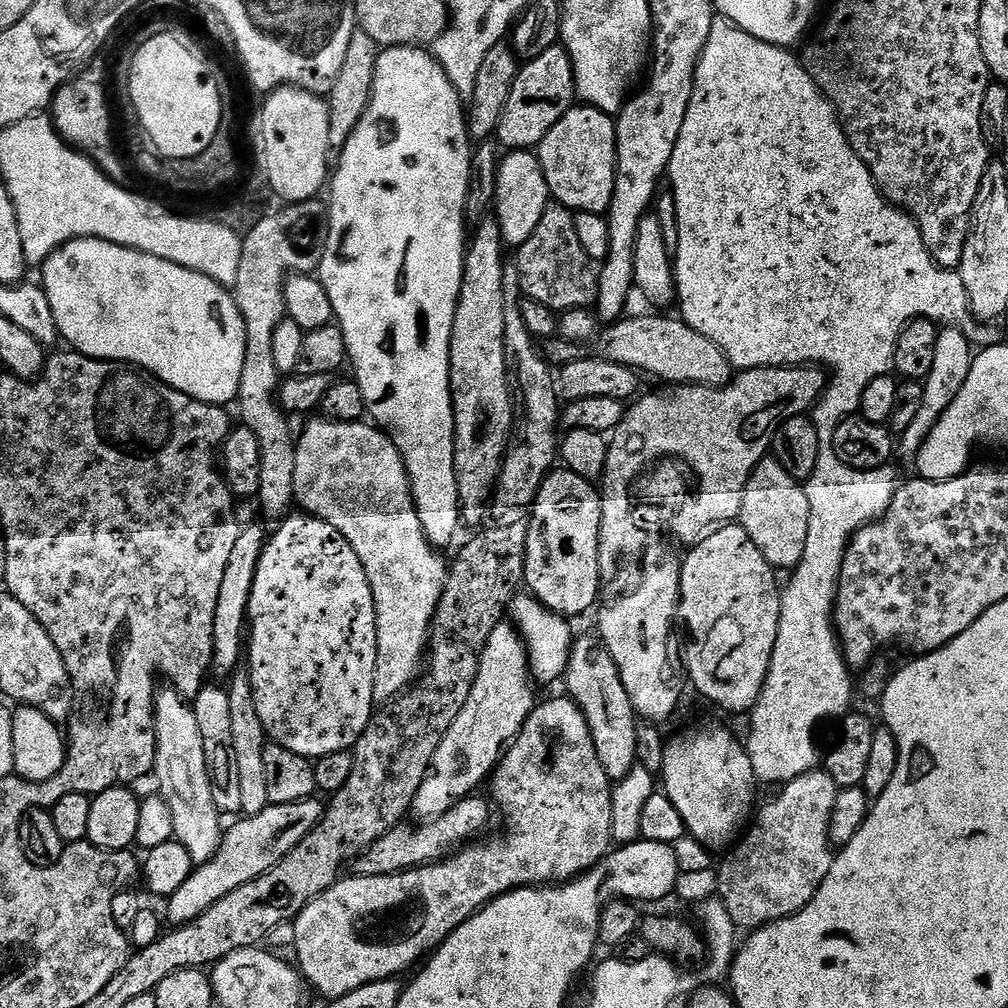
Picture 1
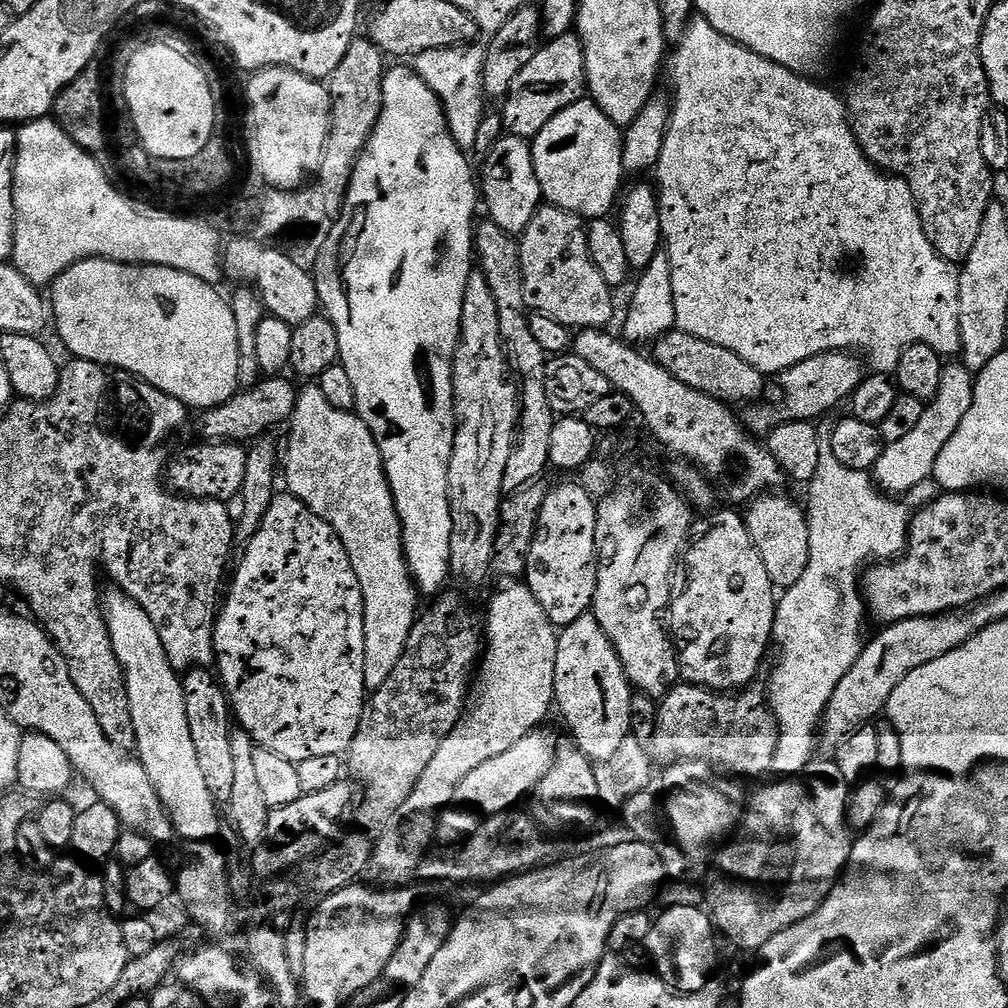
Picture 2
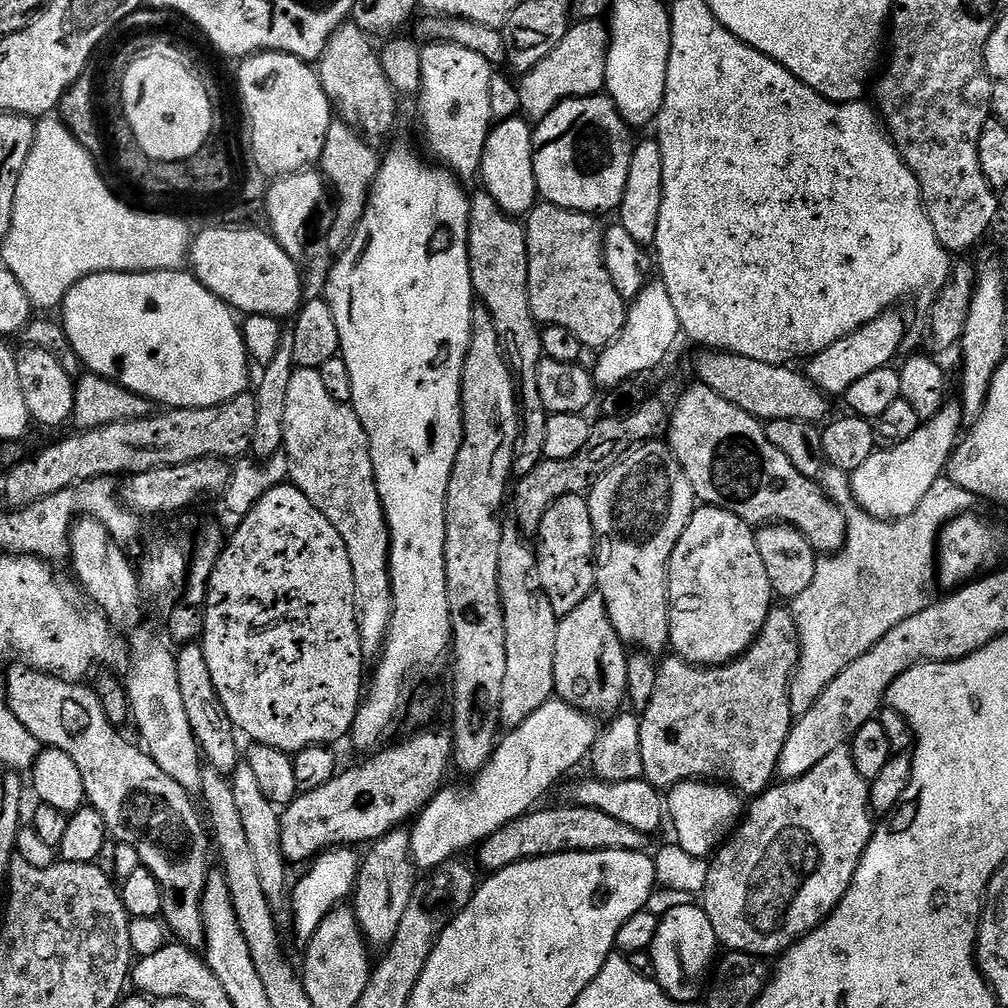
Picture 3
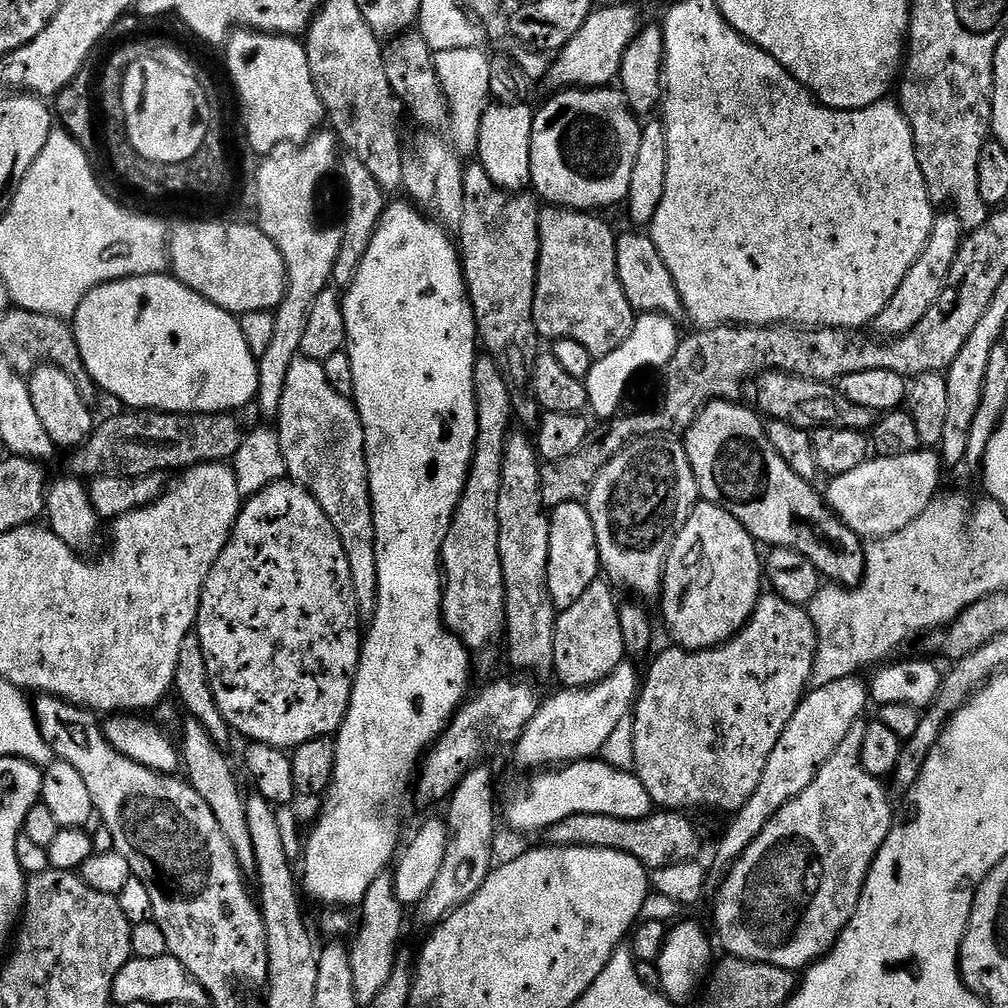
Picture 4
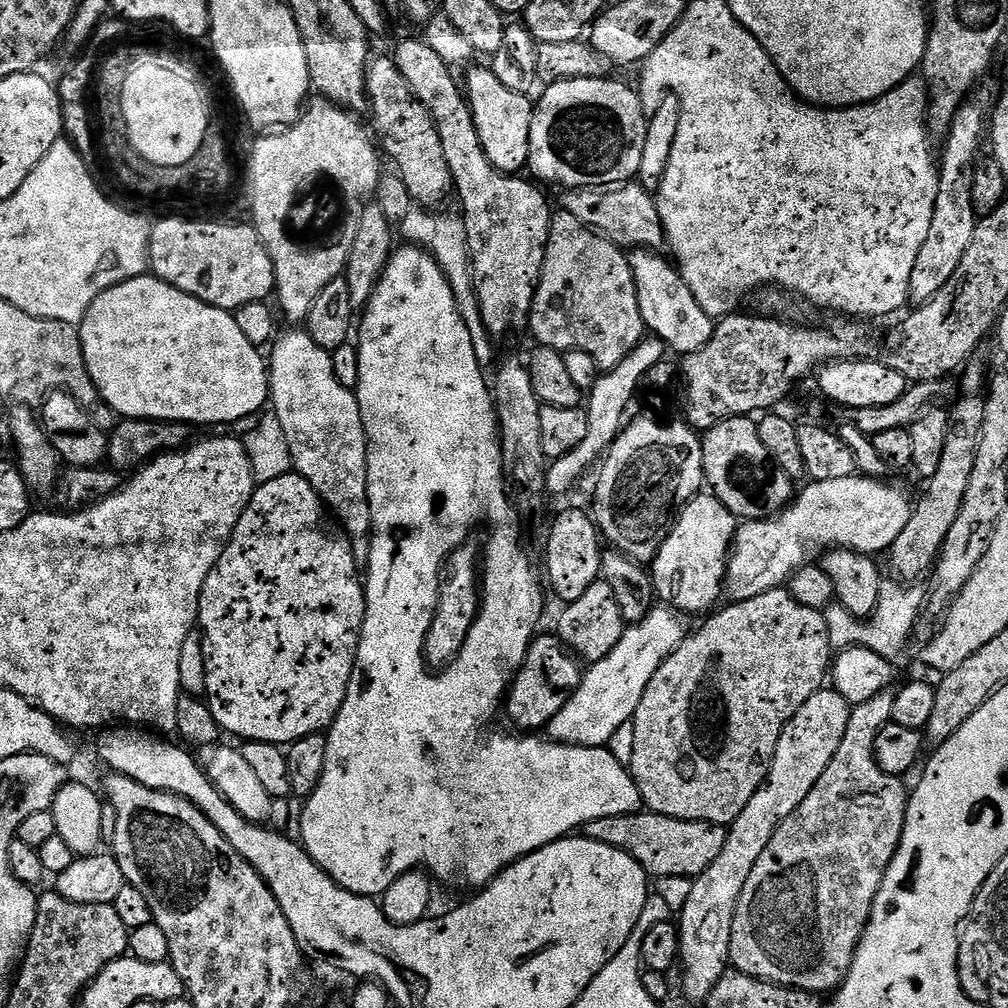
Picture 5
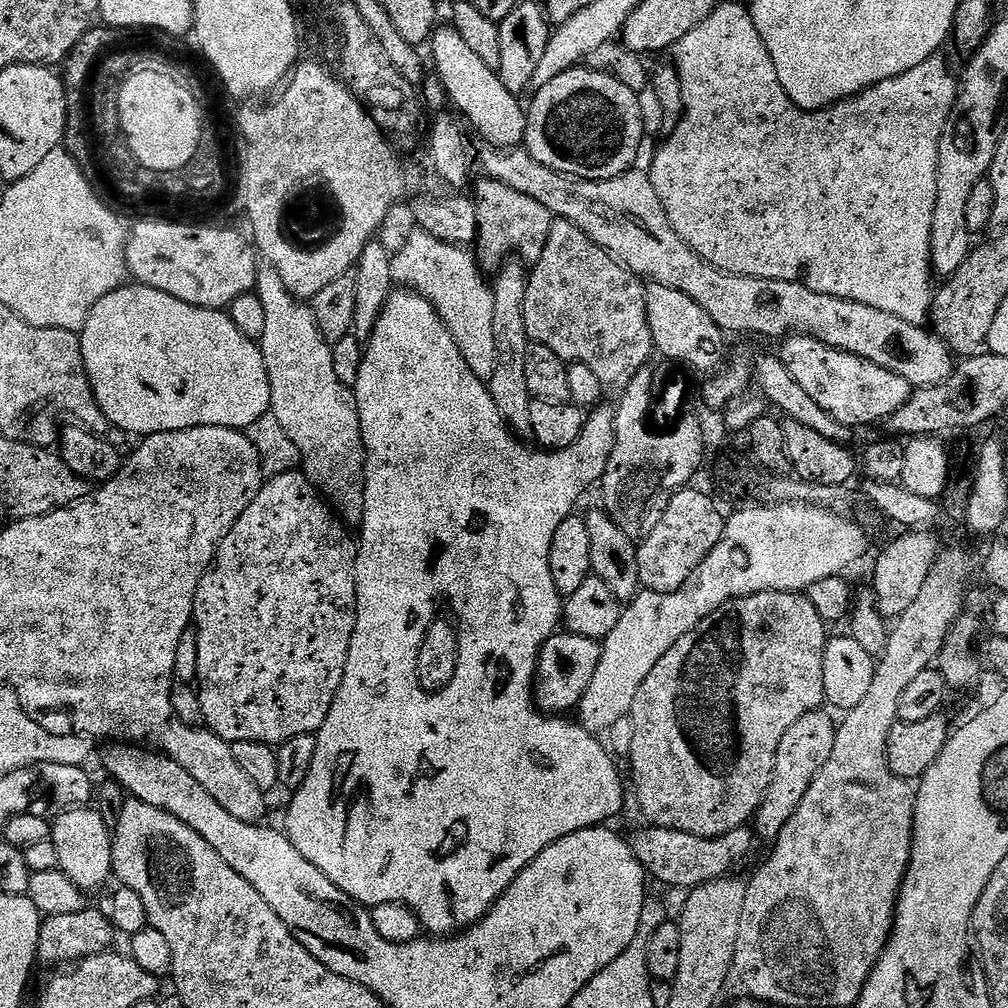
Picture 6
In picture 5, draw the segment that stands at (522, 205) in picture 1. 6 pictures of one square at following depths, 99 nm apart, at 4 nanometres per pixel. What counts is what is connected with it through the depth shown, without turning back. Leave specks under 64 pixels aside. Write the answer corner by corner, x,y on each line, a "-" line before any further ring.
491,67
472,68
468,72
466,84
468,104
472,107
472,117
482,150
486,158
500,172
520,174
528,168
530,154
530,122
532,121
533,101
525,93
506,90
502,82
493,74

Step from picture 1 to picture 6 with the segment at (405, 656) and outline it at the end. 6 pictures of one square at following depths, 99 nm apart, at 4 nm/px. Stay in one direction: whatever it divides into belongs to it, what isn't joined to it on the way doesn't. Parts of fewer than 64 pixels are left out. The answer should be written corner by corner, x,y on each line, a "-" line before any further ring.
264,266
257,271
254,295
262,298
262,307
266,309
266,330
258,341
258,347
264,356
266,374
270,382
272,395
270,411
274,417
278,418
286,434
290,436
291,442
300,451
302,471
309,482
339,513
345,525
359,526
364,522
364,507
366,506
364,439
353,389
338,382
338,374
334,374
332,345
318,330
318,322
314,318
311,307
292,296
290,290
286,290
286,282
282,282
282,278
278,278
278,274
273,272
271,267

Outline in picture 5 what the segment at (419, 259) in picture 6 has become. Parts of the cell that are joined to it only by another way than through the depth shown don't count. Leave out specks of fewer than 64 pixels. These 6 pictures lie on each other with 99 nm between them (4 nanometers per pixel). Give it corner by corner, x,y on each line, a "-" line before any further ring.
414,210
408,217
402,221
404,236
409,245
417,248
423,248
429,256
436,259
444,276
450,284
450,290
456,299
458,310
466,322
470,332
470,338
474,344
474,354
482,366
488,366
492,360
493,341
488,335
482,314
480,313
480,303
476,297
475,290
472,289
472,268
468,264
468,243
466,242
466,226
463,219
452,216
443,216
440,210

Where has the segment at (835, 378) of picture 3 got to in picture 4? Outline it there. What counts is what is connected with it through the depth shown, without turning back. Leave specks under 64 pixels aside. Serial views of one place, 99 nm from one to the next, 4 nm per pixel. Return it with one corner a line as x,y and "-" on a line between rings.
951,210
941,212
944,213
941,216
939,213
933,219
930,238
926,242
922,254
914,262
914,266
910,266
906,278
902,278
902,286
898,286
898,290
894,290
894,298
890,298
890,302
886,302
882,314
873,318
870,328
877,337
897,338
912,332
914,326
918,326
918,322
922,322
922,318
926,318
927,312
935,304
940,303
942,294
948,285
952,263
966,235
955,212

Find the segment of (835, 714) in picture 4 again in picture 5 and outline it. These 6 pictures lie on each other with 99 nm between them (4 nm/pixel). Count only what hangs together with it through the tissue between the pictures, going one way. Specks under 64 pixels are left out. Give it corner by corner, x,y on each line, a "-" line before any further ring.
821,690
810,697
806,706
802,706
802,710
794,714
794,718
790,718
790,722
782,730
782,738
778,738
768,779
754,794
754,798
750,798
750,803
742,809
742,814
738,814
736,821
728,828
726,846
722,846
722,854
718,854
718,858
714,858
714,862
706,866
706,870
702,870
700,876
692,880
690,898
678,913
680,930
678,964
681,969
684,967
684,977
680,980
681,986
684,987
684,996
688,1000
693,1000
696,1006
703,1005
710,990
718,986
718,978
722,978
722,974
729,971
728,955
730,934
734,930
734,914
738,906
738,898
742,894
742,886
746,886
746,878
750,878
750,870
754,870
754,862
758,862
762,850
766,850
770,838
774,838
774,830
778,830
778,826
782,826
782,822
786,822
786,818
790,818
790,814
794,814
794,810
798,810
802,802
806,802
806,794
810,794
818,778
826,774
826,766
830,766
830,758
834,758
838,746
842,746
842,738
846,738
846,726
850,726
852,710
853,705
848,704
846,698
842,698
835,690

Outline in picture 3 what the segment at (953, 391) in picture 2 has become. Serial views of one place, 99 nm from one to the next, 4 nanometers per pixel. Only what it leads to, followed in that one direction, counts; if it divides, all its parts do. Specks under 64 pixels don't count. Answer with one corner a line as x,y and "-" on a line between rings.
945,404
934,418
923,421
920,428
914,430
914,435
902,442
902,446
877,450
873,456
866,458
863,466
858,466
858,470
851,473
853,500
862,511
879,520
901,520
914,514
922,498
926,498
930,486
945,475
952,453
962,439
960,428
964,427
964,409
960,404

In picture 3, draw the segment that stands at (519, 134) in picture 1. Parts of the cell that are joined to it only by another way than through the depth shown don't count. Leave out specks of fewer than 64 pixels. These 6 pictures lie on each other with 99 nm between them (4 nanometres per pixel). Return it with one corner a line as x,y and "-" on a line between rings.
603,19
576,20
569,27
566,38
562,38
542,62
519,77
520,112
529,121
539,122
564,100
601,95
605,91
609,35

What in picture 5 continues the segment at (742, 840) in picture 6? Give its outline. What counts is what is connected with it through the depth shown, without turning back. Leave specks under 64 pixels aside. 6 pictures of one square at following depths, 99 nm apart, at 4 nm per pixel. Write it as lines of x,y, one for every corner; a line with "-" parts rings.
637,810
626,814
614,814
610,818
598,818
585,824
583,835
594,842
602,842
602,846
614,846
614,850
622,850
644,867
649,877
673,876
695,878
706,870
722,854
722,846
726,846
728,828
722,824
707,824
697,820
679,820
666,818
657,812

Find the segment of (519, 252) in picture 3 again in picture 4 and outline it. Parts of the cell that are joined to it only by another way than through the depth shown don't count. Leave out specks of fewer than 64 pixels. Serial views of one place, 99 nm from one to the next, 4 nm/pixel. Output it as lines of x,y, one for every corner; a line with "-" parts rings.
472,162
464,169
462,194
462,222
458,229
460,266
464,269
464,284
468,288
468,301
472,303
476,330
483,351
492,357
512,395
512,411
523,427
535,429
542,409
532,394
534,379
530,358
542,351
542,338
534,326
534,298
536,297
536,271
540,268
540,213
541,205
532,194
517,194
499,188
486,174
479,162

